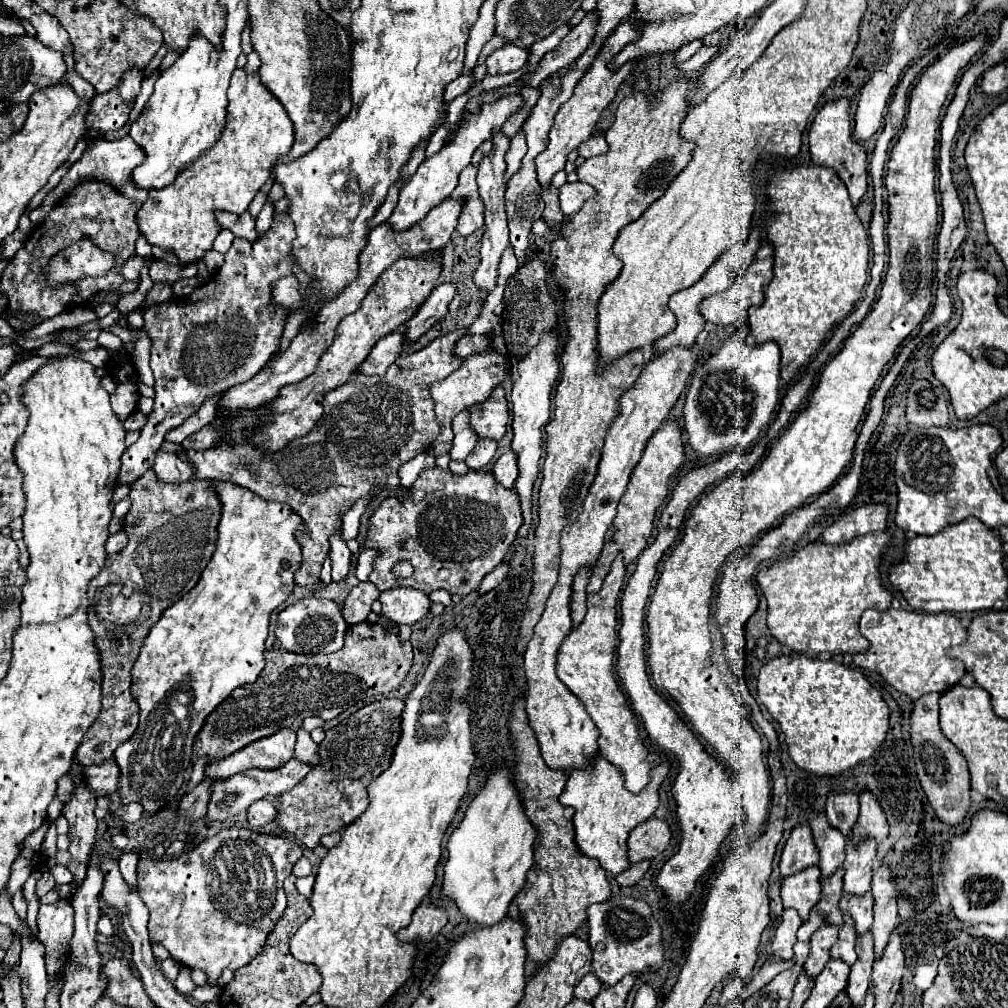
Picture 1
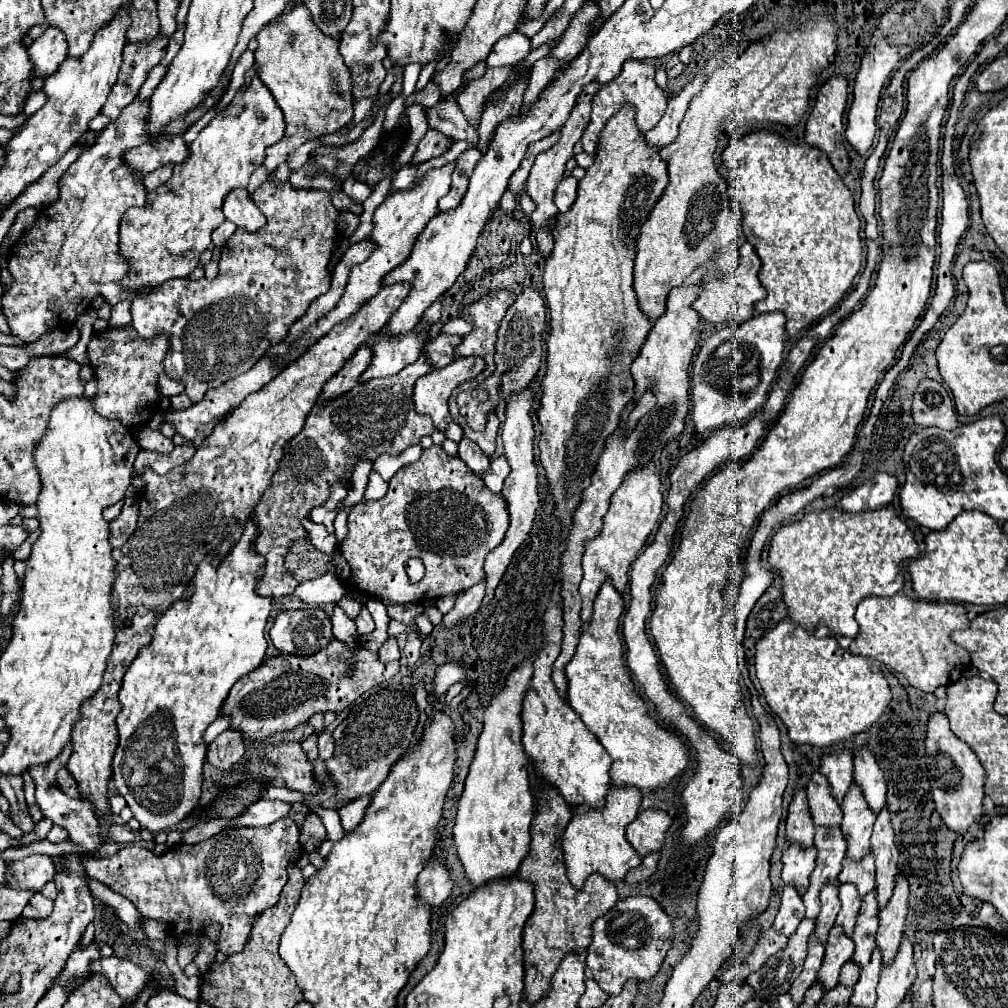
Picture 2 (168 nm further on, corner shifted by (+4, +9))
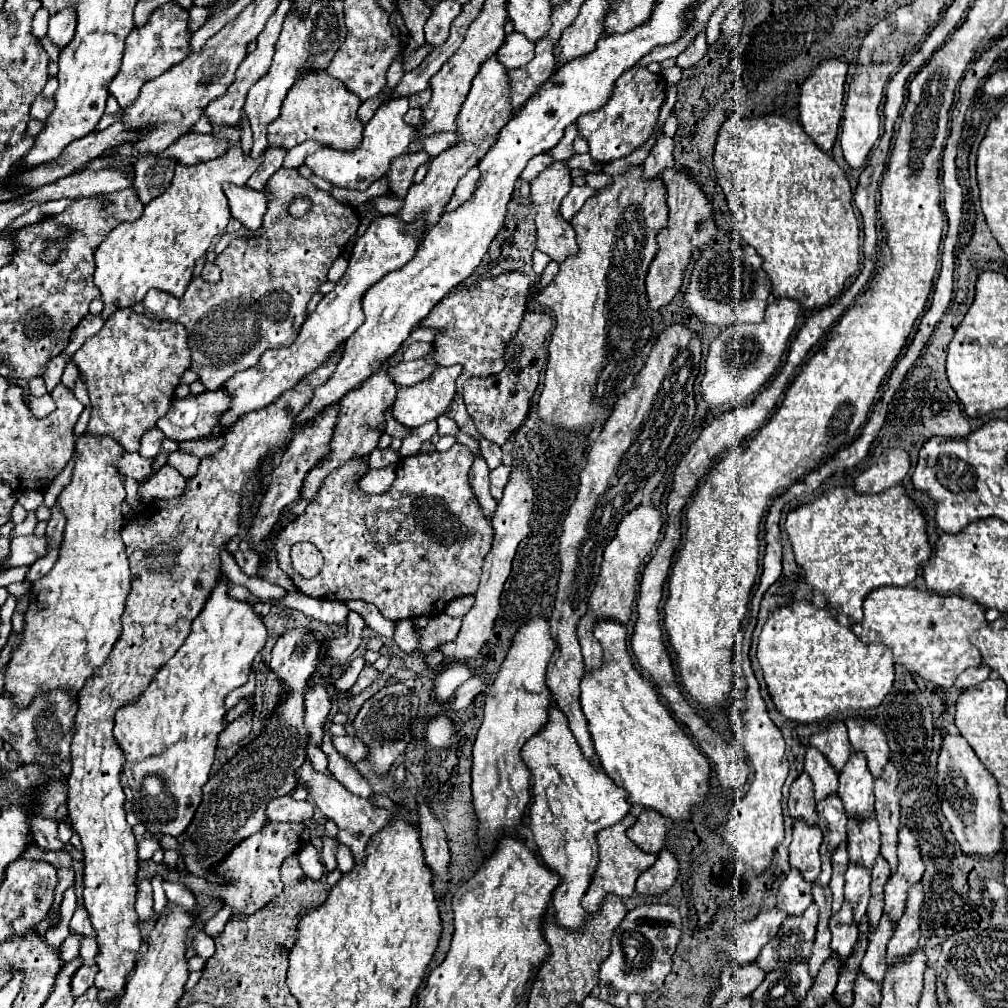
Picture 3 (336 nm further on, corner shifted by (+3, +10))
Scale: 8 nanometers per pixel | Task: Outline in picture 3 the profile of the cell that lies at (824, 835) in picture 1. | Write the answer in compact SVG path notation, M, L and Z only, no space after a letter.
M809 747L805 753L805 773L811 775L815 785L815 801L825 799L831 793L837 793L837 769L831 767L831 763L821 757L821 751L815 751L815 747Z

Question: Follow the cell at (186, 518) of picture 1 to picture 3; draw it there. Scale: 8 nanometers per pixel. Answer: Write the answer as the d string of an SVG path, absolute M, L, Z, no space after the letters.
M343 347L335 351L335 355L325 363L325 367L319 367L305 379L301 379L291 391L285 391L275 403L263 407L261 411L251 411L249 415L243 415L231 429L225 431L225 447L221 447L219 453L211 457L203 457L199 471L193 479L187 481L185 493L177 499L167 501L155 501L153 507L145 507L141 513L137 513L121 531L121 537L127 547L127 557L131 563L131 593L127 597L125 611L121 615L123 631L113 645L113 651L109 653L109 661L103 663L97 673L93 673L83 689L77 693L77 733L73 737L71 745L71 775L67 779L67 809L73 829L77 831L83 855L85 855L85 909L89 913L89 921L93 925L93 931L97 935L97 967L99 973L95 977L95 987L99 989L99 1001L111 1003L113 999L119 999L125 989L127 975L135 967L137 953L141 947L141 933L139 933L139 917L135 913L135 879L137 879L137 841L131 831L131 825L125 821L125 793L119 783L119 773L123 767L123 751L117 745L113 737L113 725L115 725L115 711L121 707L137 701L137 697L145 691L145 687L153 681L155 671L159 671L167 659L183 645L183 639L191 631L191 623L195 615L203 609L209 593L217 585L217 577L221 573L219 565L219 551L225 547L225 543L239 533L239 521L241 521L241 487L247 479L251 479L257 469L257 465L265 457L275 457L279 451L287 447L287 443L293 437L293 423L295 417L303 411L305 403L313 397L313 389L325 383L329 379L333 367L337 367L341 359Z

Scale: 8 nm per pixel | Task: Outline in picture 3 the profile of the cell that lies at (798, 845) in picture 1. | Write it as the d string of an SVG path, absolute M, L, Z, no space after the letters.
M801 773L789 789L789 813L793 819L805 819L807 823L817 823L817 803L813 799L813 781L807 773Z

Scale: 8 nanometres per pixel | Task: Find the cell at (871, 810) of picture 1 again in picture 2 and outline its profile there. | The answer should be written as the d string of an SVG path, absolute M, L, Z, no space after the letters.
M864 748L854 754L854 784L864 792L864 800L872 812L880 814L886 804L886 782L872 752Z

